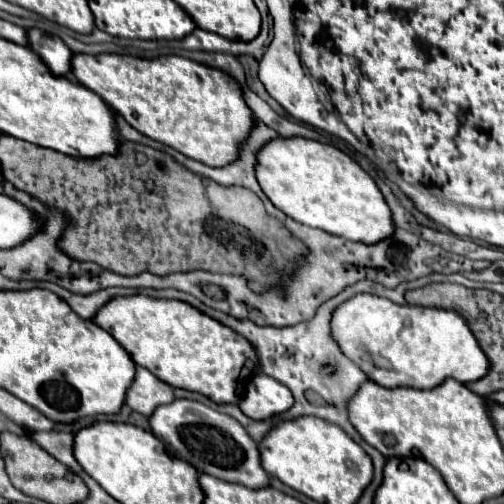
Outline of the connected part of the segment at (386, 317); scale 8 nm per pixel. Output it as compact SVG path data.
M370 293L354 295L346 303L334 309L330 321L332 339L338 343L342 353L352 359L366 373L368 379L384 385L384 387L416 387L430 389L440 385L444 379L456 379L460 383L470 383L486 375L488 359L478 347L472 331L464 323L464 319L456 311L436 309L436 307L414 307L414 305L396 305L384 297L376 297Z

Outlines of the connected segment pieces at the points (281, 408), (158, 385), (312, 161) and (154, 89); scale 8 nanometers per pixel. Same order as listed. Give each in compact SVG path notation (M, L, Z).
M254 373L246 381L246 393L238 405L250 419L268 419L272 415L284 413L292 403L294 397L288 387L264 373Z
M136 367L136 377L126 393L126 405L146 417L152 415L152 411L162 405L170 403L174 399L172 387L158 377L154 377L148 369Z
M276 137L262 145L254 167L268 199L302 225L362 243L376 243L394 231L390 209L374 179L332 145L304 137Z
M74 53L72 73L78 83L98 93L138 133L210 167L228 165L238 155L236 143L254 125L254 115L246 107L238 83L226 73L186 57L138 59L116 53Z

